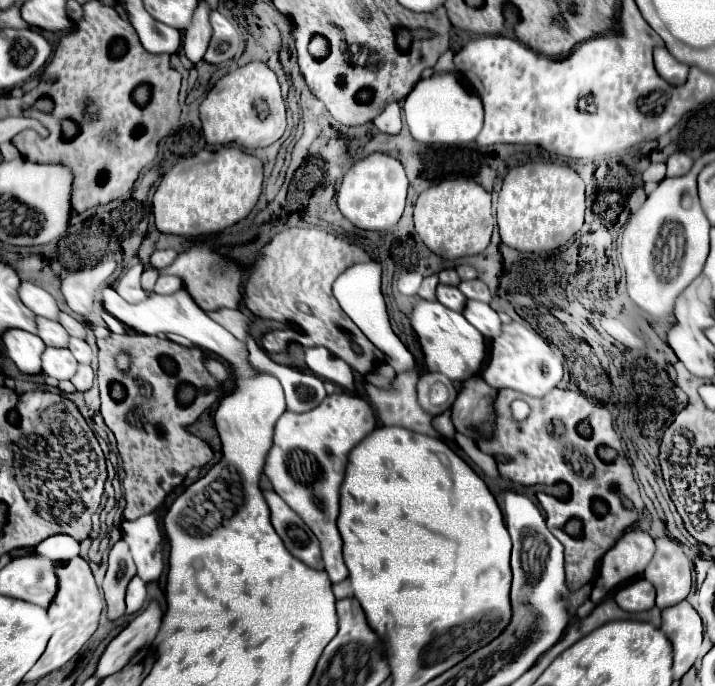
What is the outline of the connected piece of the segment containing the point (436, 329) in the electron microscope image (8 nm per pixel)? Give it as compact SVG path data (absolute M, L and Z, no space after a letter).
M420 300L412 310L412 328L424 350L424 362L428 372L440 372L450 380L468 380L480 372L486 356L484 336L470 324L460 312L442 306L438 300Z

